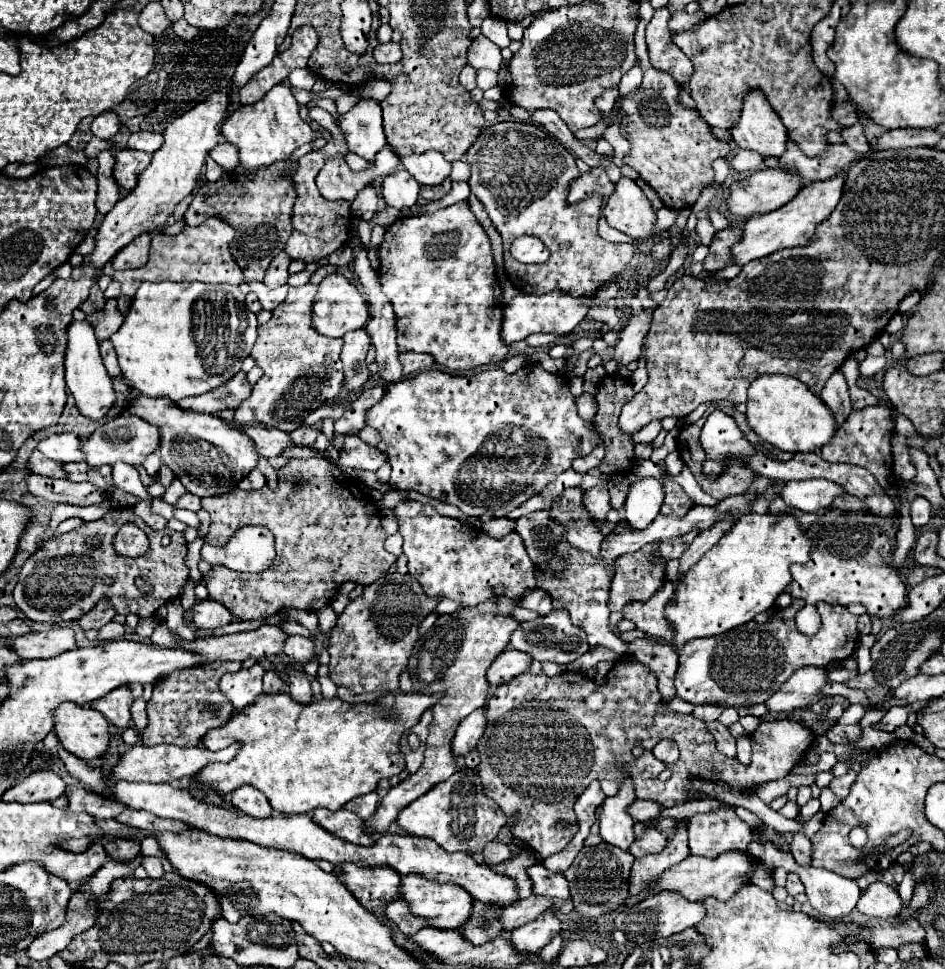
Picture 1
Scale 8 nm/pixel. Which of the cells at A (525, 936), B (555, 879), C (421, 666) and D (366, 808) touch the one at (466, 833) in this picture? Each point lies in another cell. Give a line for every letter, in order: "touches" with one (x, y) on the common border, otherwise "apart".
A: apart
B: apart
C: touches (428, 791)
D: apart

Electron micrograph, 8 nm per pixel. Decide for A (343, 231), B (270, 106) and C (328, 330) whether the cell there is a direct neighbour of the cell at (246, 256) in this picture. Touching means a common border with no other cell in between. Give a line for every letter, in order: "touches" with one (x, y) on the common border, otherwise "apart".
A: touches (294, 204)
B: touches (268, 165)
C: apart

